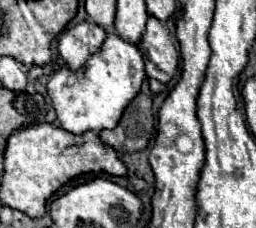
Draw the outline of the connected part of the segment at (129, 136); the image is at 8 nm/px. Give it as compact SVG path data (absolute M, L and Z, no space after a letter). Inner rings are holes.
M144 81L140 93L126 107L120 123L114 129L100 131L100 141L116 151L136 153L148 145L152 127L152 93L148 89L148 81Z

